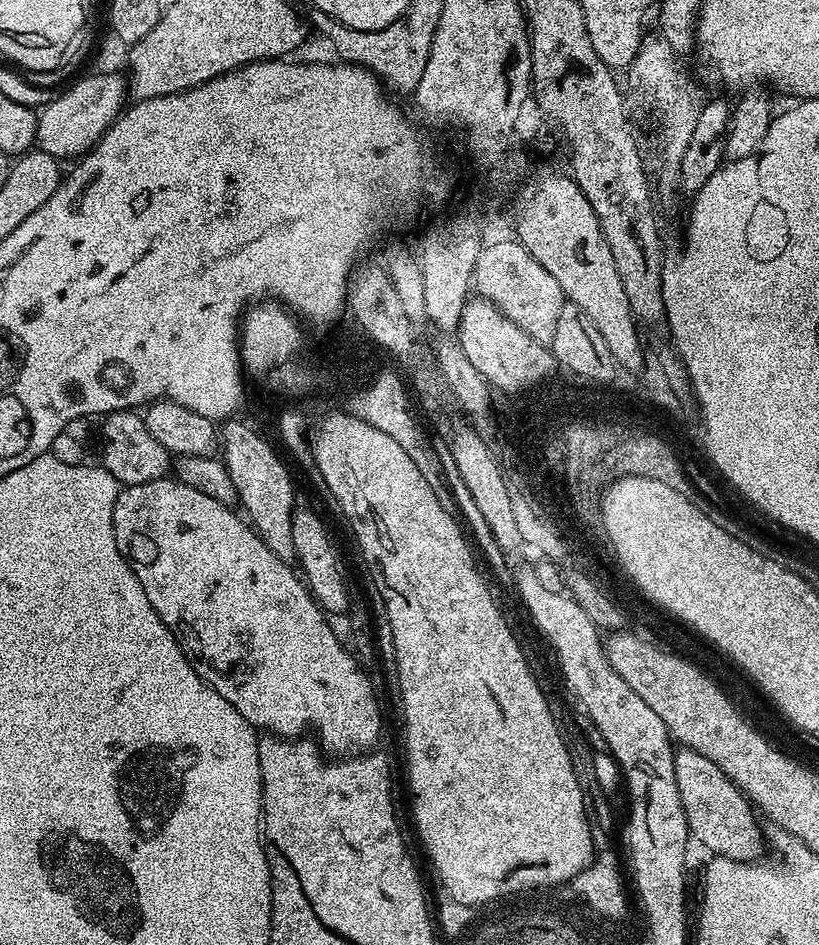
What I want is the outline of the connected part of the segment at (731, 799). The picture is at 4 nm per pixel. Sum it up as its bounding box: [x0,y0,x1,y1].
[674,746,766,862]

